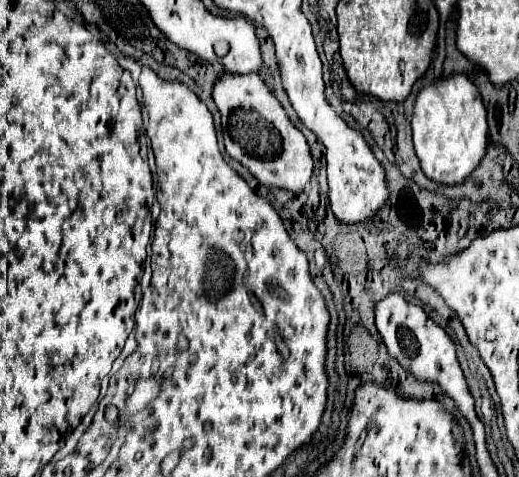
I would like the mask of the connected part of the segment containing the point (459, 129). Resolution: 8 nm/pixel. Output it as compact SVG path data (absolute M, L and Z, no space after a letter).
M452 74L424 86L414 104L412 134L424 174L440 184L460 184L480 164L488 146L486 106L474 82L466 74Z

